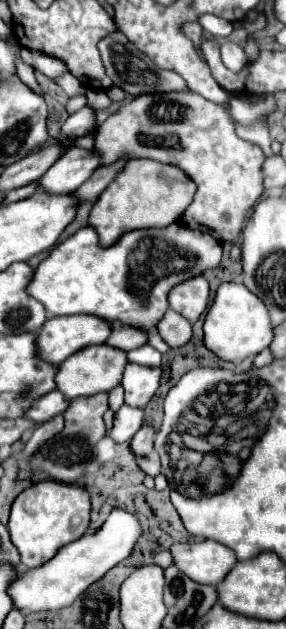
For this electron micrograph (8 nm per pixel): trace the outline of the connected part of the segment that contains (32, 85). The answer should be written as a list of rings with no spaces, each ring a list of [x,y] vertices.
[[[20,56],[16,58],[16,70],[18,70],[18,78],[20,78],[32,92],[36,92],[36,94],[43,96],[43,91],[36,80],[34,70],[32,70],[28,64],[24,64]]]

